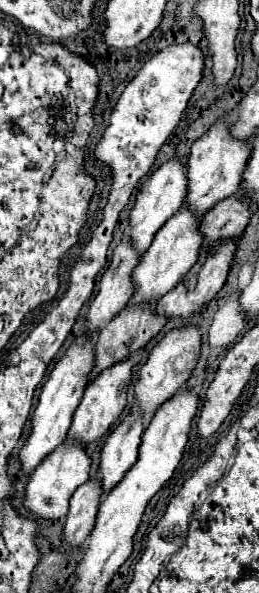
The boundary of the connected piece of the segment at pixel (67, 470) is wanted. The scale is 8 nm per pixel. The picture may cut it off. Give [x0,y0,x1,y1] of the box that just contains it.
[23,442,91,520]

